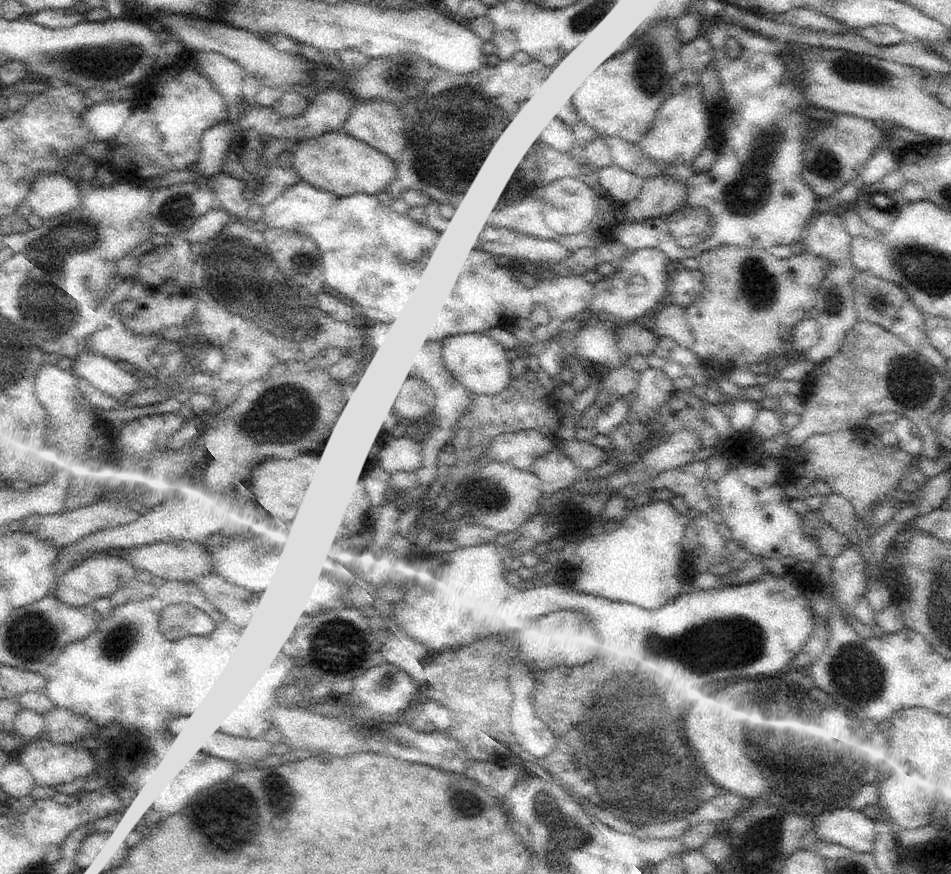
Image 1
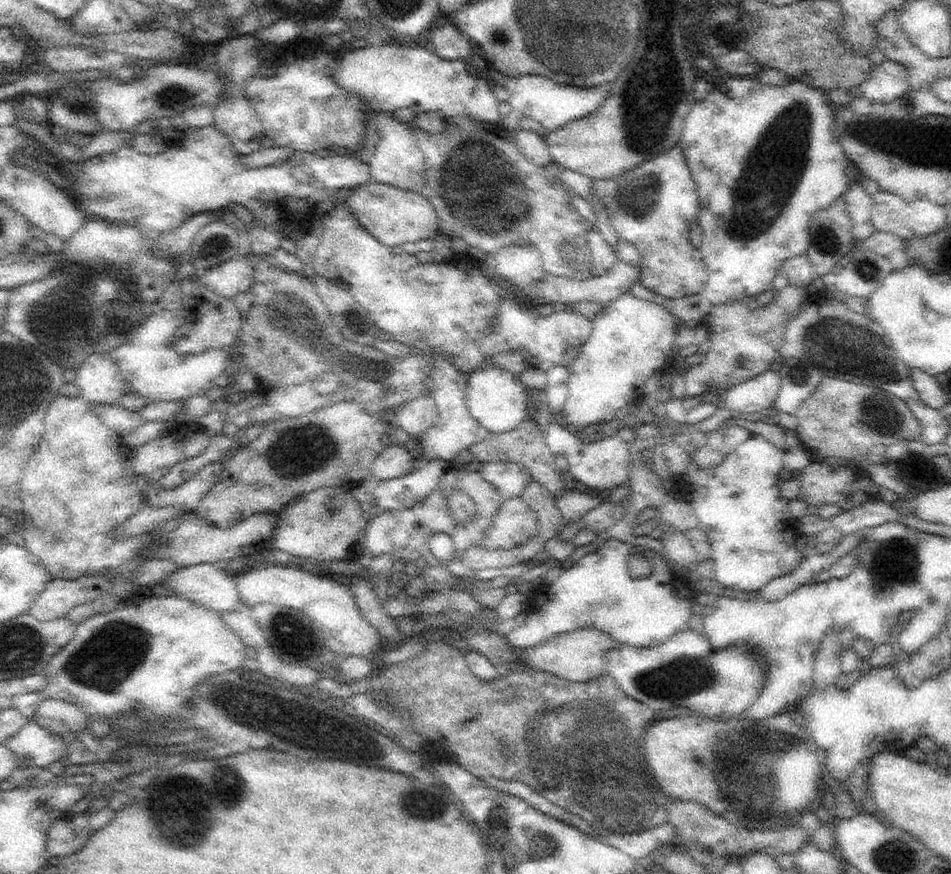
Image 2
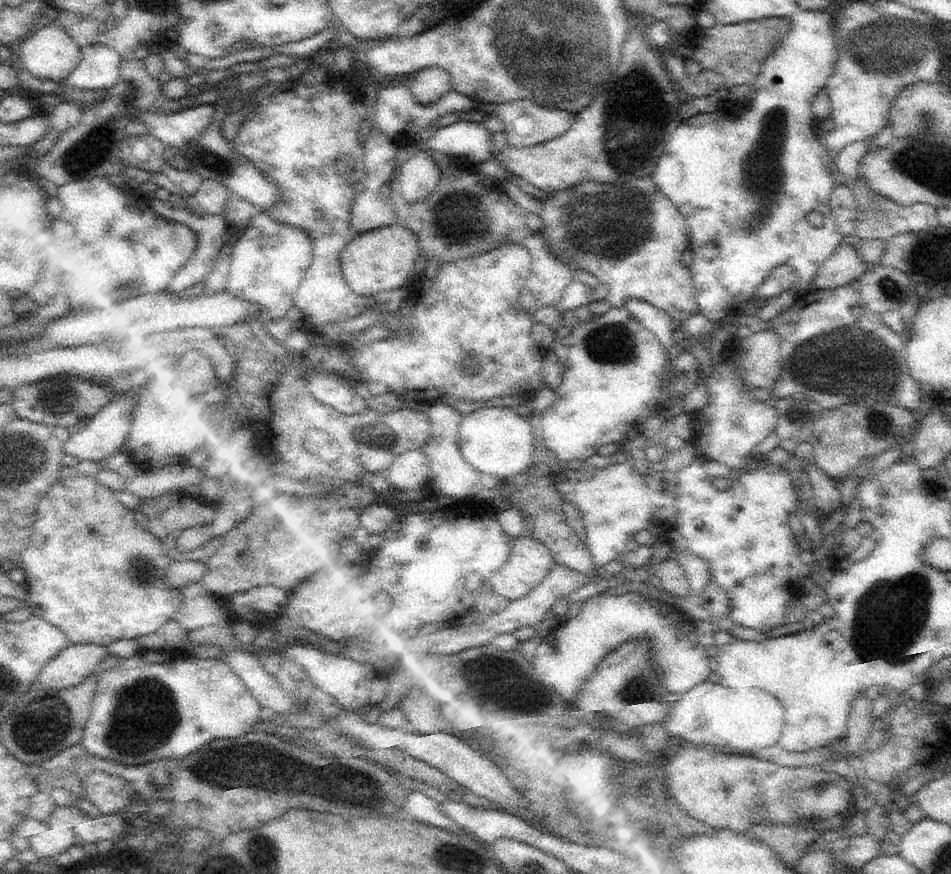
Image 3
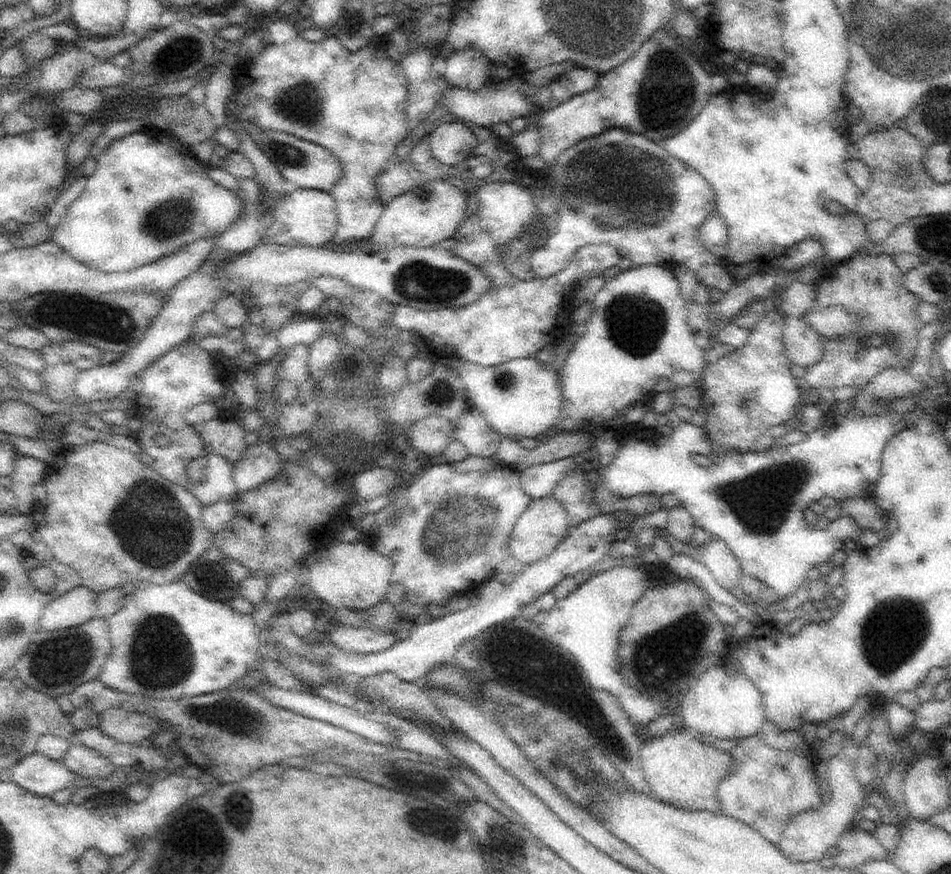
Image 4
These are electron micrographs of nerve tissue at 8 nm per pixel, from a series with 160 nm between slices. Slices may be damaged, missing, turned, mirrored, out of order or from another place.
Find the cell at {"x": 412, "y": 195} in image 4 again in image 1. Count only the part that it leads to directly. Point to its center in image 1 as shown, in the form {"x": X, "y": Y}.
{"x": 334, "y": 162}

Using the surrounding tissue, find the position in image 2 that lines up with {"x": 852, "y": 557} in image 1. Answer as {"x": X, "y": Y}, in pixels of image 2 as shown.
{"x": 847, "y": 580}

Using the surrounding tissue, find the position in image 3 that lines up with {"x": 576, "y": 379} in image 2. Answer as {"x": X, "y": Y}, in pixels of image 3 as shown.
{"x": 568, "y": 413}

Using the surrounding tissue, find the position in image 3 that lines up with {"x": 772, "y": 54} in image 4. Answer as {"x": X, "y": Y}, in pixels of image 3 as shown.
{"x": 737, "y": 79}

